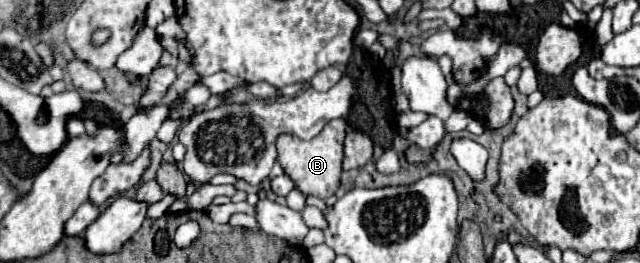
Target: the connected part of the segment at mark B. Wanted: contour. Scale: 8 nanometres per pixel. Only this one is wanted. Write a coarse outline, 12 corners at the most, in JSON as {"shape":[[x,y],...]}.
{"shape":[[346,127],[276,139],[278,163],[304,195],[326,199],[342,173]]}

